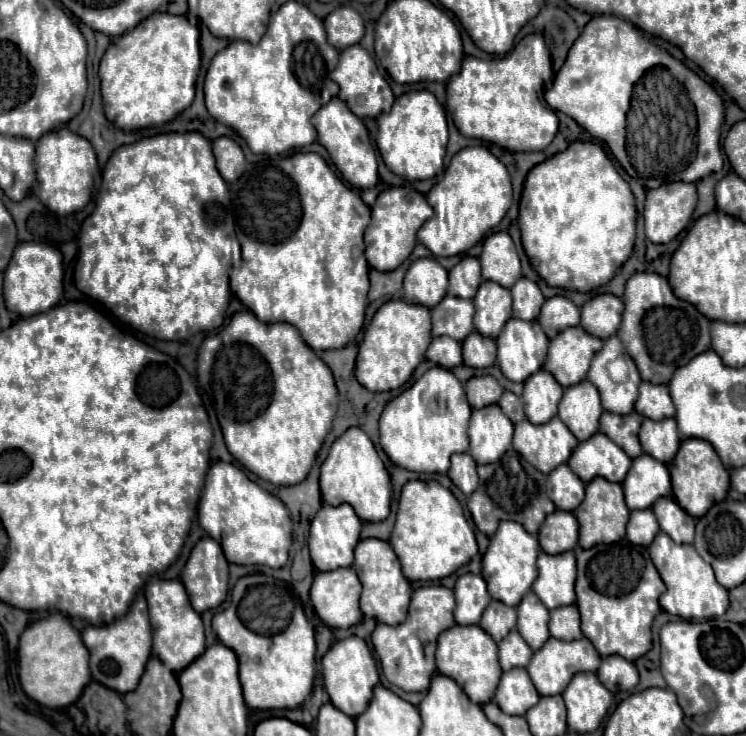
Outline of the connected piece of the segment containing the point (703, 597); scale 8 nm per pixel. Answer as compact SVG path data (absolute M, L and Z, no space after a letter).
M662 531L656 535L652 545L648 547L654 567L658 569L662 581L666 583L666 593L660 597L660 607L670 613L678 615L682 619L712 619L726 613L730 601L728 601L728 589L724 589L716 579L710 563L706 563L698 551L692 545L678 545L668 539Z

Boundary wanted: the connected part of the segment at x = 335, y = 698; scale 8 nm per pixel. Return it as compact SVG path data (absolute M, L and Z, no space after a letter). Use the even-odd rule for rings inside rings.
M348 637L344 641L336 641L330 651L322 657L322 677L324 677L324 687L330 695L330 703L346 713L348 717L356 719L362 715L372 699L372 691L378 685L378 669L376 661L360 637Z

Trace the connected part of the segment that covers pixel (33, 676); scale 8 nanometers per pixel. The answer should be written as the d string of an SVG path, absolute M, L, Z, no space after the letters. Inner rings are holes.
M54 615L46 621L30 625L20 635L18 647L20 659L20 683L24 693L36 703L52 709L72 705L90 683L88 671L88 649L84 647L80 633L74 631L62 615Z

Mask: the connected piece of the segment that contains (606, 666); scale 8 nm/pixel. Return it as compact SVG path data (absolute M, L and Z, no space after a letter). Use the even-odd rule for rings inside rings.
M610 655L602 659L602 665L598 669L598 679L608 687L612 693L630 691L638 683L638 671L632 661L626 661L620 655Z

